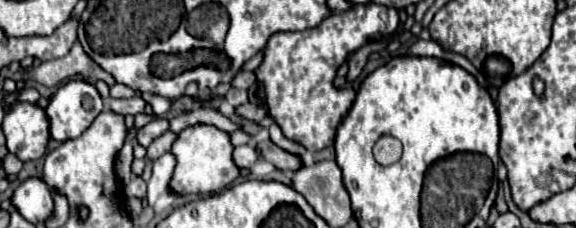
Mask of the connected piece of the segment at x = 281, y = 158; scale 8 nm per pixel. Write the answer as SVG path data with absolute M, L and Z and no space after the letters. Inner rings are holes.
M272 141L268 143L262 143L258 145L258 151L260 151L260 157L268 163L272 163L276 169L284 171L284 173L294 173L294 169L300 167L300 159L286 153L284 149L280 149L278 145L274 145Z

